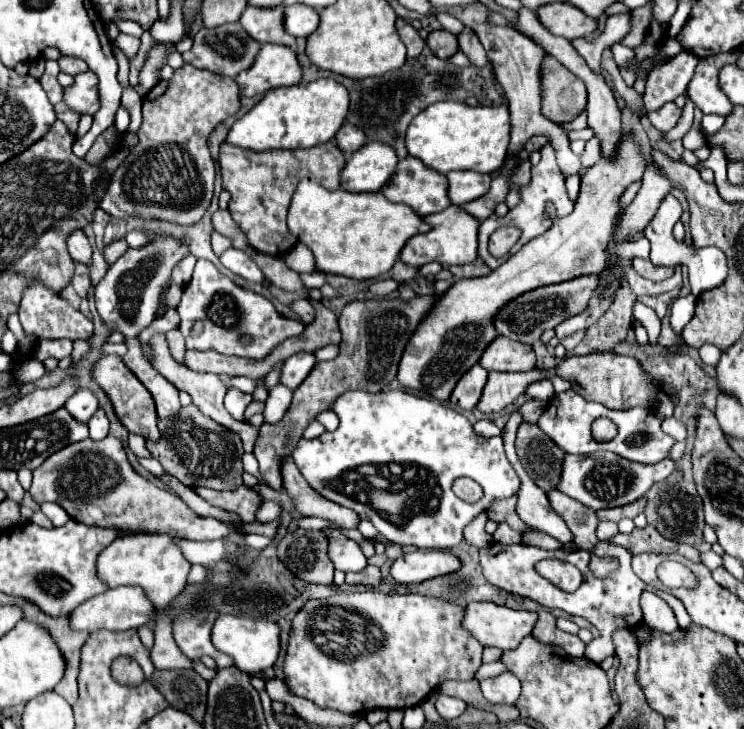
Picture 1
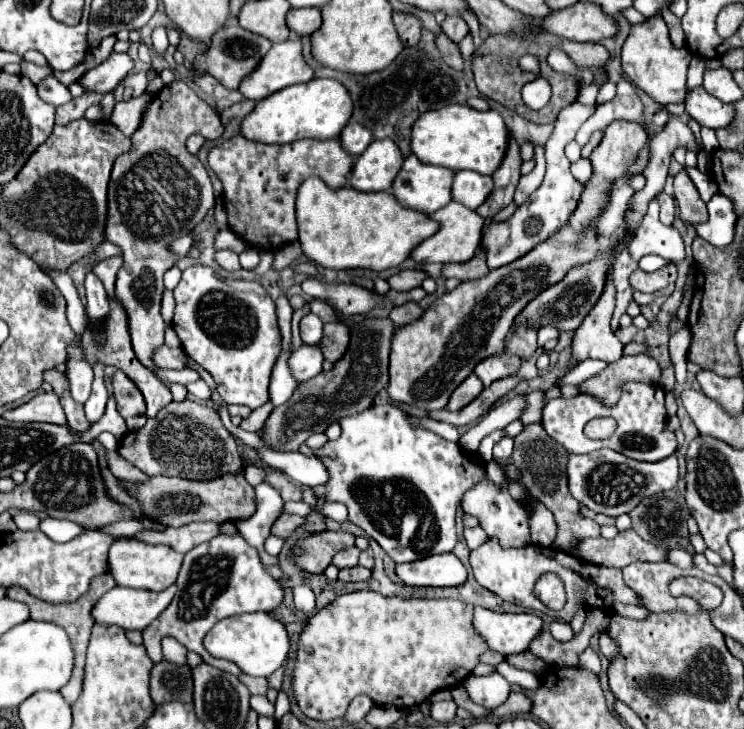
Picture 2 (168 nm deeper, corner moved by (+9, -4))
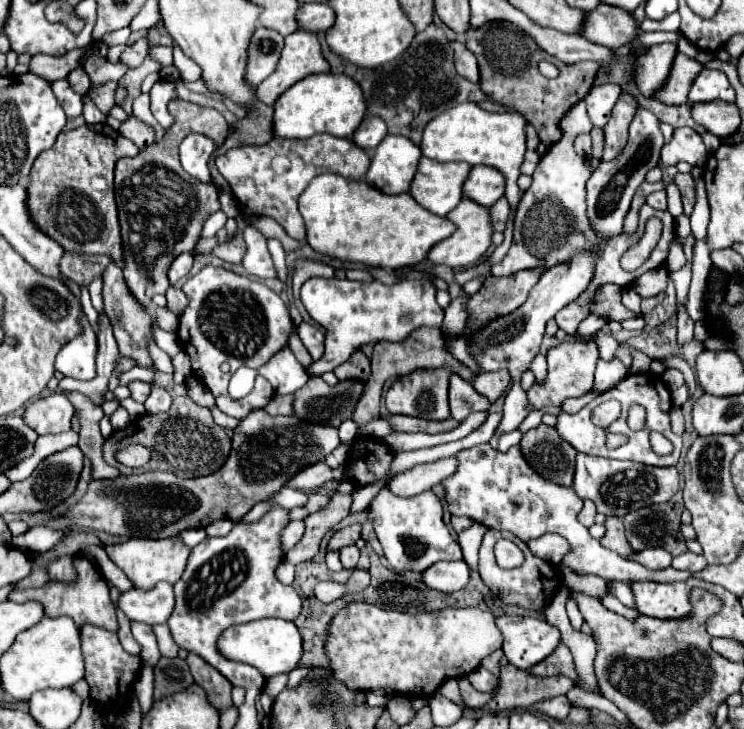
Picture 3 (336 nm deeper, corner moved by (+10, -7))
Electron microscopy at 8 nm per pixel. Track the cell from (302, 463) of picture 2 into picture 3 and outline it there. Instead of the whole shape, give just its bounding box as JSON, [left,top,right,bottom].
[154,325,182,357]

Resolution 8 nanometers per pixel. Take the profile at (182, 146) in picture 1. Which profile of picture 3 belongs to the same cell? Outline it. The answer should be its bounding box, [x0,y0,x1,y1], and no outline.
[116,99,226,309]

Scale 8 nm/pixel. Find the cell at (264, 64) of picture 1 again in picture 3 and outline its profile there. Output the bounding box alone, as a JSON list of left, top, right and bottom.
[256,31,328,105]

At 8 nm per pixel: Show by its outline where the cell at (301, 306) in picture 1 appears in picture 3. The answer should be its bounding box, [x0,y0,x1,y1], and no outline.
[298,323,324,359]

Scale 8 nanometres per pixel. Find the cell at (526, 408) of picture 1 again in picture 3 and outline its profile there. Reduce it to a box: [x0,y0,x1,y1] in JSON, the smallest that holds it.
[561,391,600,414]

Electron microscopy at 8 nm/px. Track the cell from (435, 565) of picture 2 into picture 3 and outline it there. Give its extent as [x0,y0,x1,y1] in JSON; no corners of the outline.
[422,561,468,591]

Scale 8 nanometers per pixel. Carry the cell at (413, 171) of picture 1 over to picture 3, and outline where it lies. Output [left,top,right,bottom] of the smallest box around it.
[410,157,470,217]

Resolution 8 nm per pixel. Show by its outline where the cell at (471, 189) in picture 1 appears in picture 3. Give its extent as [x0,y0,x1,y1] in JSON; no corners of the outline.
[462,167,504,207]

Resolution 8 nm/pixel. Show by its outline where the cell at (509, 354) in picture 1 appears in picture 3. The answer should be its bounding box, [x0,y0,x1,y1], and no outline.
[472,371,510,403]

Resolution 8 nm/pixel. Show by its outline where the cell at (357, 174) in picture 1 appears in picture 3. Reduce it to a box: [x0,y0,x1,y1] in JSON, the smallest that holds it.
[364,135,420,195]

